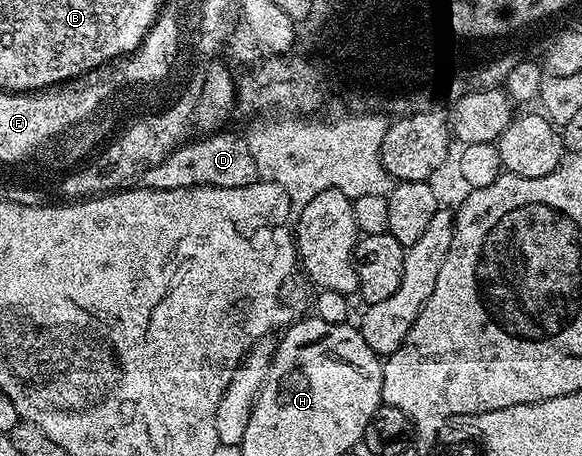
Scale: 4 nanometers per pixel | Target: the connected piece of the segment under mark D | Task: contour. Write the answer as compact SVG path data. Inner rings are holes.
M216 130L207 133L204 139L196 143L184 142L170 151L155 167L145 169L139 174L137 183L141 187L154 187L157 191L181 189L182 187L247 187L259 179L257 161L253 161L253 153L249 149L246 138L242 134L230 135L227 131Z

